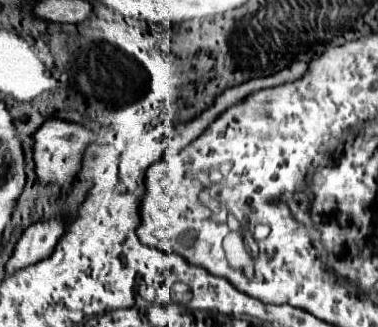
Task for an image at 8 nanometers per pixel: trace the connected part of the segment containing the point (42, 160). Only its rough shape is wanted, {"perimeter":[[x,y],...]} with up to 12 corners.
{"perimeter":[[50,118],[34,134],[42,184],[66,188],[94,132]]}

